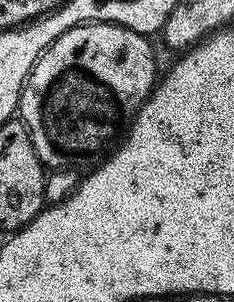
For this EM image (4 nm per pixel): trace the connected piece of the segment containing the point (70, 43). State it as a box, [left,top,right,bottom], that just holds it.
[17,24,157,170]

